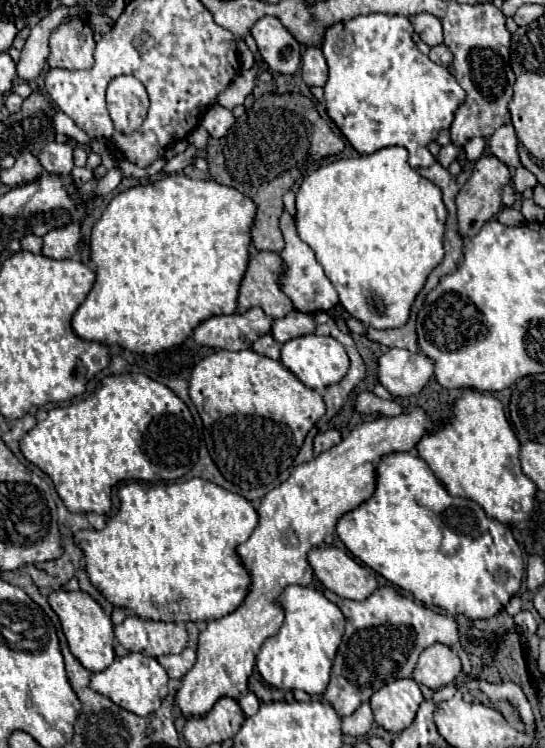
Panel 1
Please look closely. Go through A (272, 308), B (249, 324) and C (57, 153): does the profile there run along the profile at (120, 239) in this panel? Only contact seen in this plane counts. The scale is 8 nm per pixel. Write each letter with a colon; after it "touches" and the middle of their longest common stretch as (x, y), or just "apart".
A: touches (241, 281)
B: touches (210, 317)
C: apart

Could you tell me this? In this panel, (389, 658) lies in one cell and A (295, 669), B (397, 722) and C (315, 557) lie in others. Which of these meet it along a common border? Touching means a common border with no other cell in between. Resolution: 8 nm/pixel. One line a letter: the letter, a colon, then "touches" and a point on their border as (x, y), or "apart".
A: touches (341, 638)
B: touches (388, 683)
C: touches (350, 599)

